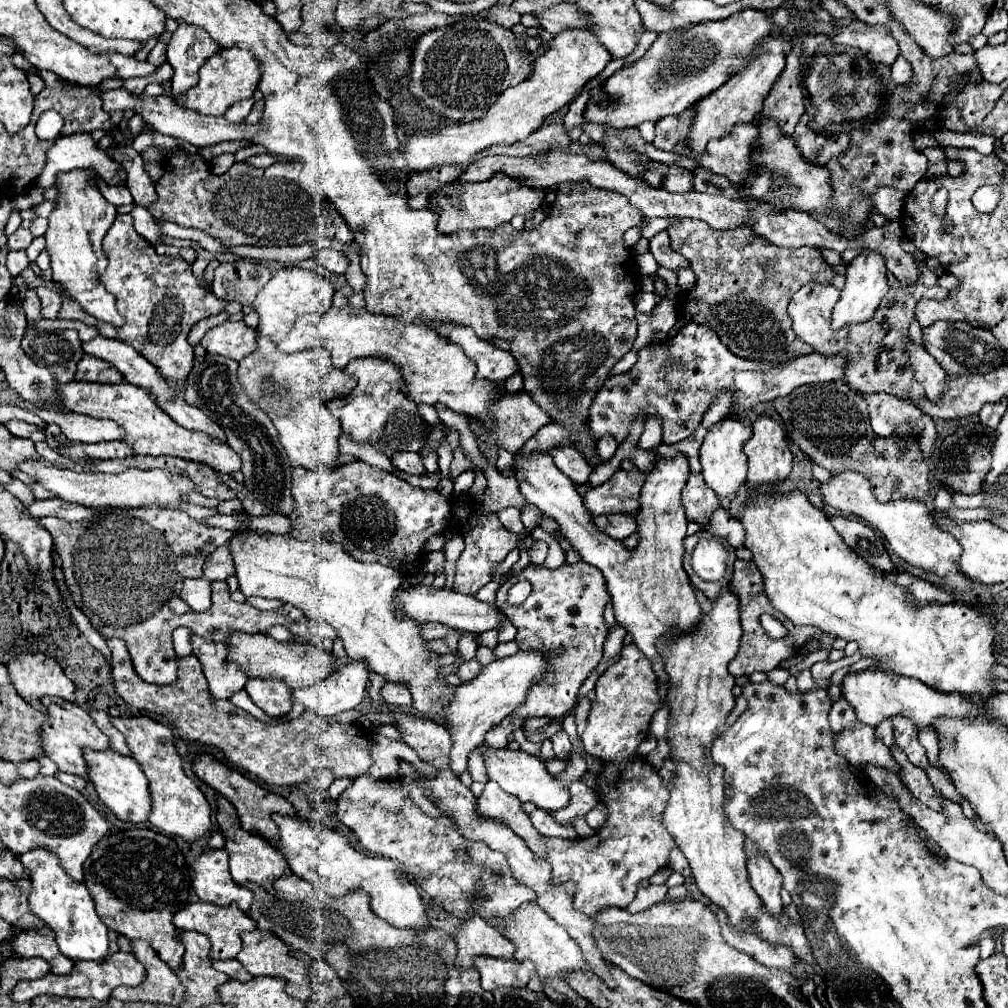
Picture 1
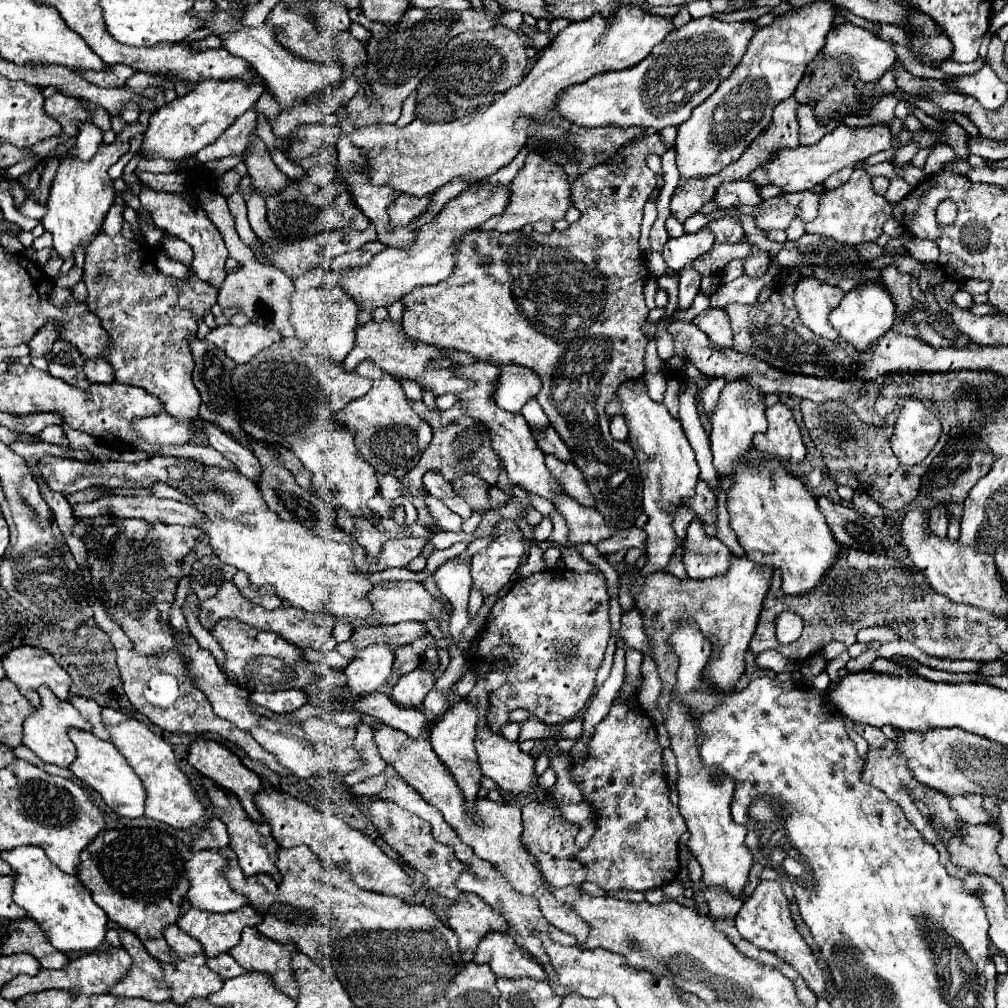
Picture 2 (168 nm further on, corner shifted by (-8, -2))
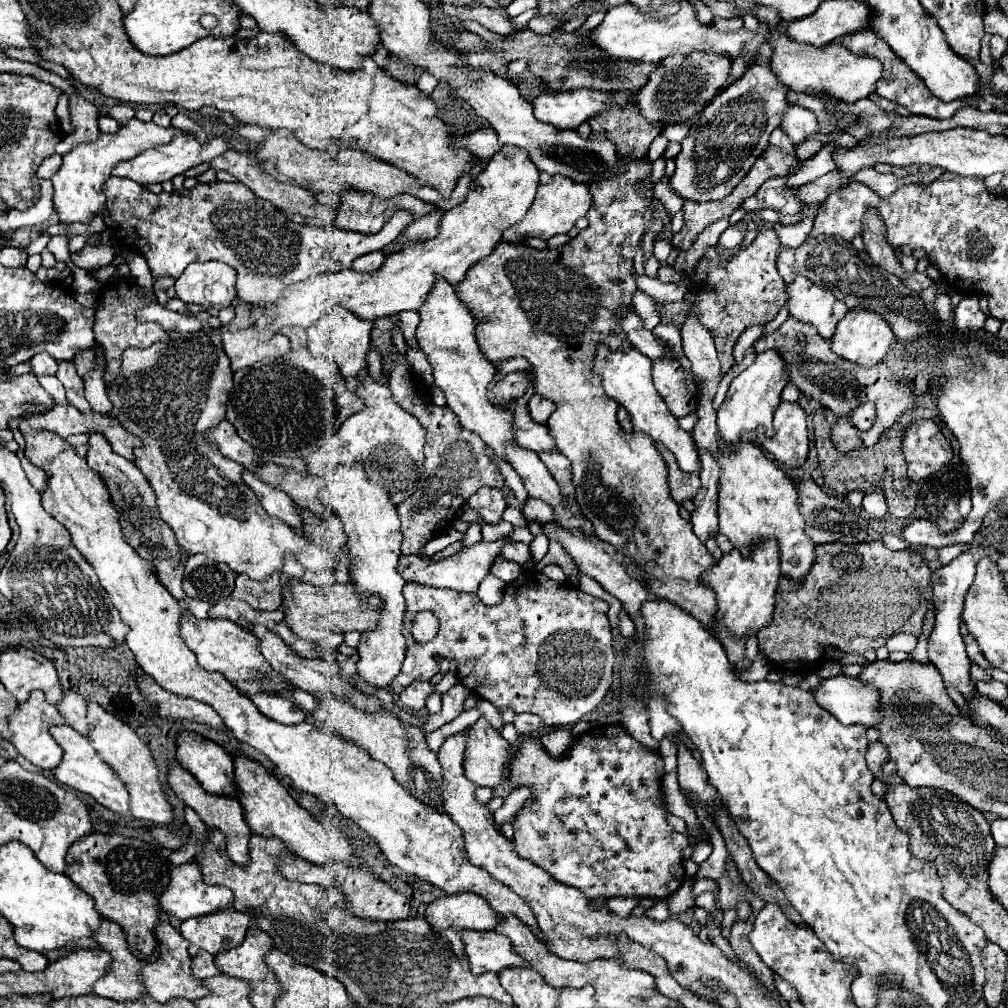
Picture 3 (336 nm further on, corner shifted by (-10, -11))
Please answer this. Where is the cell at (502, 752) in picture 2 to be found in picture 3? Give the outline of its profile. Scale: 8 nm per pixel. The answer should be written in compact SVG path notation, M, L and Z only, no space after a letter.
M480 717L466 729L464 749L464 775L480 787L498 787L508 777L510 769L510 743Z

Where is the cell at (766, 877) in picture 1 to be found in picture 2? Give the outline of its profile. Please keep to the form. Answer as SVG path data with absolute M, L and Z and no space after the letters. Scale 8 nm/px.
M760 880L756 890L752 892L752 896L748 900L744 900L742 910L736 914L736 928L756 948L774 952L778 958L782 958L784 962L794 966L794 970L806 980L806 984L810 986L810 990L814 994L828 998L826 996L826 972L816 966L812 950L802 940L802 936L796 932L792 916L790 916L790 902L784 896L784 890L776 880Z

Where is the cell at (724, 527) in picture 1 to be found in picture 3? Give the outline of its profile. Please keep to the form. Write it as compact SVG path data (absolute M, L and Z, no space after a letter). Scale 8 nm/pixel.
M654 443L654 447L660 451L662 459L666 461L668 467L668 485L672 491L672 497L676 503L682 503L686 499L694 499L694 495L700 491L700 479L698 473L686 473L678 467L676 459L672 453L668 453L662 443Z

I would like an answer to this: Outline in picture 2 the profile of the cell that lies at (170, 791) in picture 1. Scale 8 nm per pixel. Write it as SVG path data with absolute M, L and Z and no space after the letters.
M104 708L102 722L112 736L114 746L120 750L120 754L124 754L128 764L144 782L144 788L148 792L146 818L168 824L178 830L190 830L192 826L196 826L204 818L204 804L200 802L198 792L190 784L188 776L178 768L174 748L162 736L154 734L144 722L130 718L118 710Z

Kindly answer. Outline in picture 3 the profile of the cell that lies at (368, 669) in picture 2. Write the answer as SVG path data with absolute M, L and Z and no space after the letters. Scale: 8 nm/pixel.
M354 463L350 467L338 465L324 479L324 503L340 517L340 521L344 523L344 533L348 535L350 575L354 579L354 589L358 591L358 595L366 593L378 595L378 599L382 599L382 619L378 619L378 627L374 631L364 631L358 645L358 673L372 687L386 687L400 673L406 651L406 641L402 637L406 610L402 587L406 585L406 581L396 571L396 563L402 555L400 517L394 503L390 503L388 493L382 487L368 483L362 463Z

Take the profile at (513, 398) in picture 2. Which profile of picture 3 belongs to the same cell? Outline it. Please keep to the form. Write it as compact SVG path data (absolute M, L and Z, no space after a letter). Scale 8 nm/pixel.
M534 395L530 399L530 415L532 415L534 421L546 425L552 413L554 413L554 403L552 401L548 401L548 399L540 397L540 395Z

